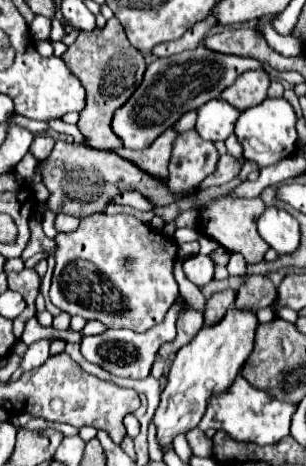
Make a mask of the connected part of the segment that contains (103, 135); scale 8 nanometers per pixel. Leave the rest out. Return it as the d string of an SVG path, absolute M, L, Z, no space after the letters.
M111 18L107 20L107 26L103 30L95 28L91 32L79 32L77 40L63 54L63 60L69 66L69 70L81 80L81 84L87 90L87 104L81 110L81 116L77 122L79 132L85 136L85 146L91 146L97 150L109 150L109 152L121 148L121 140L111 132L109 124L111 124L113 112L121 104L125 104L127 98L137 90L145 72L143 54L127 42L129 40L119 20Z

